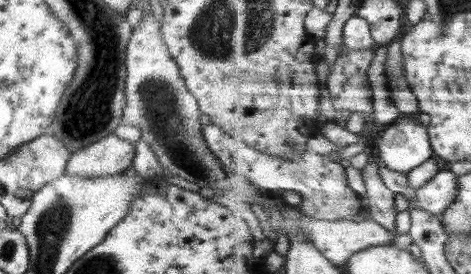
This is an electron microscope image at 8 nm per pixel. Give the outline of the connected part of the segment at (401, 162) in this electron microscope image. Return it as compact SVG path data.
M401 116L385 131L380 145L383 161L395 171L409 173L435 155L429 126L418 116Z

